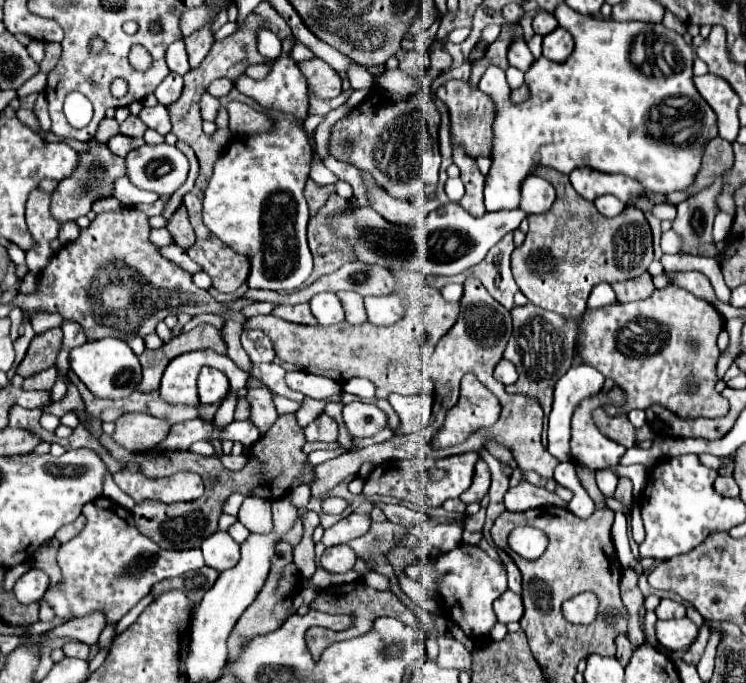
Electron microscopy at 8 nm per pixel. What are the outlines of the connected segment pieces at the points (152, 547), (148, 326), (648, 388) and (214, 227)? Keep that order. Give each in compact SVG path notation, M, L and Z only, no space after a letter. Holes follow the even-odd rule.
M105 496L83 506L83 516L87 516L85 528L73 540L61 544L57 554L63 580L51 584L43 594L43 600L63 620L101 612L107 624L117 624L151 592L153 584L205 566L199 548L183 552L159 548L151 538L139 534L129 510Z
M129 208L125 212L105 212L99 214L89 228L81 230L81 236L67 244L65 248L61 248L51 262L47 264L47 268L39 274L39 286L33 294L23 296L17 294L15 300L11 304L29 310L29 314L33 316L35 310L47 310L47 312L59 312L63 318L75 320L85 328L85 334L89 340L101 340L105 336L113 336L119 340L129 342L135 336L147 336L151 332L155 332L155 326L165 320L169 314L179 314L179 312L187 312L187 314L203 314L203 312L223 312L223 306L207 292L197 288L191 282L191 274L185 272L183 268L179 268L177 264L165 260L157 248L149 242L149 222L147 216L137 210L137 208ZM115 278L149 278L149 280L139 280L139 284L125 284L125 280L115 280Z
M665 286L655 290L643 302L627 302L627 304L611 304L601 310L585 312L583 318L583 346L581 358L585 364L597 368L605 378L611 378L615 386L625 392L625 404L619 408L621 414L629 414L631 410L645 410L651 404L663 404L681 418L717 418L729 410L727 400L715 392L715 364L719 358L717 336L723 328L725 320L719 312L705 300L693 296L689 290L679 286ZM687 384L695 384L695 394L687 394Z
M275 120L275 128L271 132L233 138L215 162L215 170L203 198L203 222L229 248L247 256L251 264L251 272L247 278L249 288L293 292L313 272L313 256L305 236L309 208L303 198L311 154L313 150L307 142L307 136L301 132L297 124L289 120Z

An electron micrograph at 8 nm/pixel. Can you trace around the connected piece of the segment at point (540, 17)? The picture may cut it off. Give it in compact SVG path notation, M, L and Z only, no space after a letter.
M539 10L537 16L533 18L533 30L535 30L535 34L547 36L547 34L553 32L557 26L559 26L559 24L557 24L557 18L555 18L551 12Z

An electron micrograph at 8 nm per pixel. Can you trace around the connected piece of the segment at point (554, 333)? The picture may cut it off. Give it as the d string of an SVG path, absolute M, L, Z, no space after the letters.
M531 302L525 306L515 306L511 310L511 316L513 316L513 336L505 348L503 358L511 360L517 366L519 380L507 386L507 392L535 396L541 402L545 414L549 416L555 382L573 366L573 350L577 334L575 322L569 322L557 316L555 312L547 312Z

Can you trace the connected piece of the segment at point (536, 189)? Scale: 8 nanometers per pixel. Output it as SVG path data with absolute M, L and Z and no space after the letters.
M527 176L521 182L521 202L519 208L527 214L543 214L555 202L555 188L551 182L539 176Z

